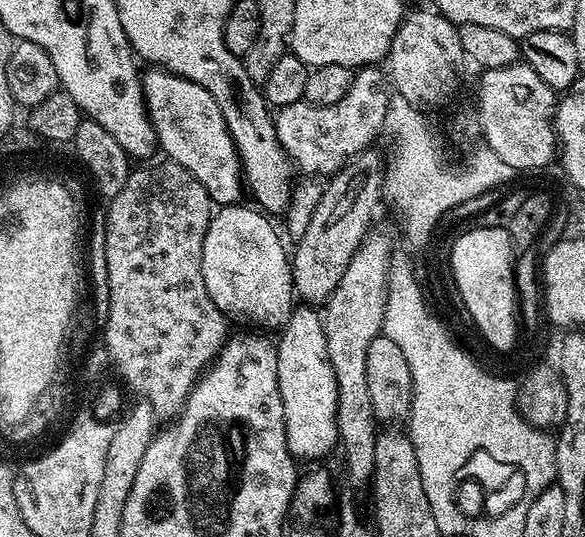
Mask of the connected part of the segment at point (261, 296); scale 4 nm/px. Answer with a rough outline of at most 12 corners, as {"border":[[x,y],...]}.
{"border":[[245,207],[212,215],[202,277],[214,305],[279,330],[295,307],[290,257]]}

